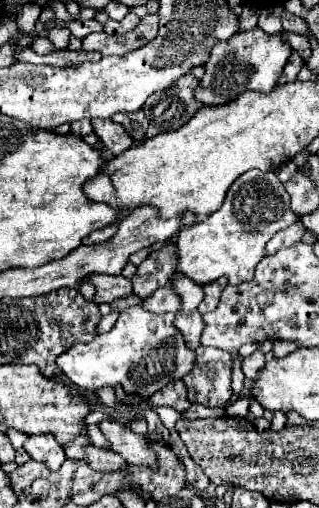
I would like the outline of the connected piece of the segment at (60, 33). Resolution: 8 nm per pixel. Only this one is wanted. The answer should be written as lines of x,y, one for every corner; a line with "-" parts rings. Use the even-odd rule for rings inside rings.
53,26
51,30
47,30
47,38
55,44
57,50
69,46
69,36
71,36
69,28
65,28
65,26

